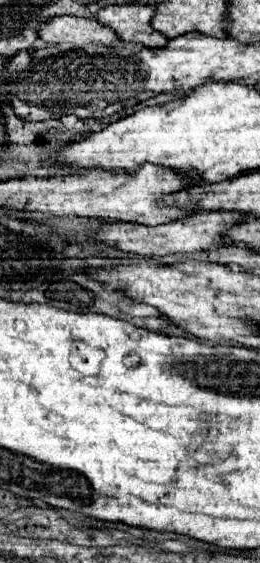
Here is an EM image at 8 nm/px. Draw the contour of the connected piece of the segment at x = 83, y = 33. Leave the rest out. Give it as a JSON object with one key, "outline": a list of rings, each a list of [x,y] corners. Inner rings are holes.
{"outline":[[[55,16],[53,20],[41,24],[37,36],[47,44],[73,44],[73,46],[121,42],[111,28],[97,24],[97,20],[75,16]]]}

